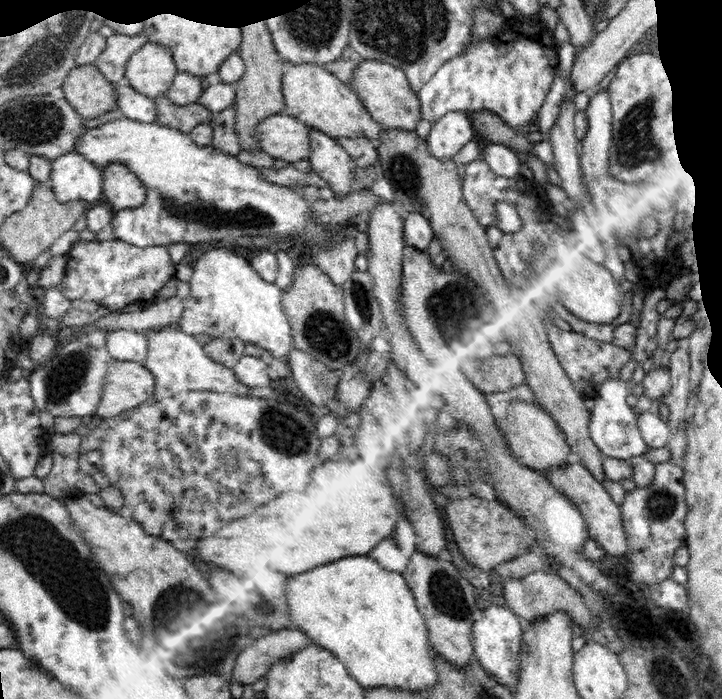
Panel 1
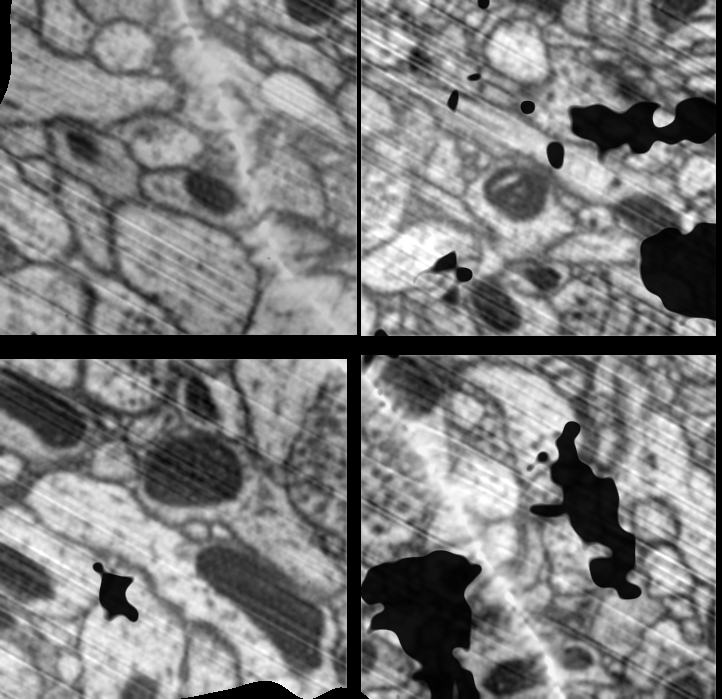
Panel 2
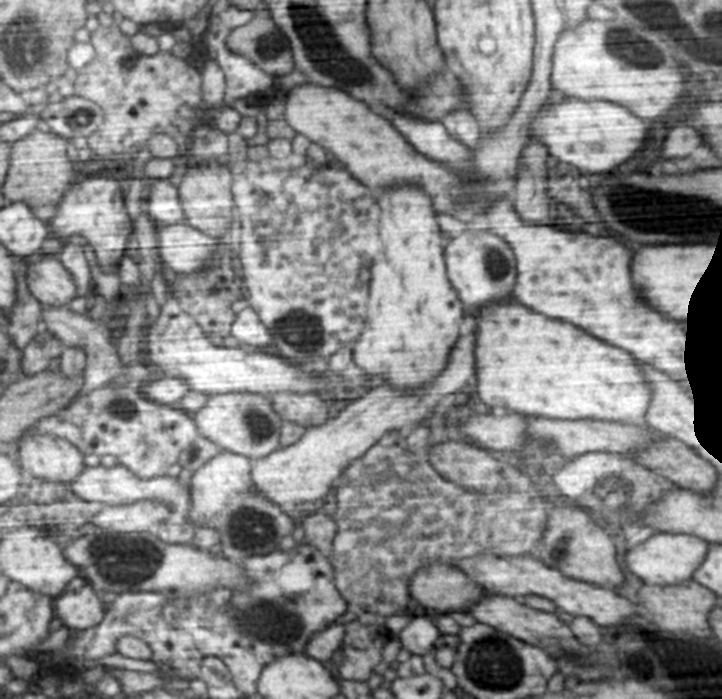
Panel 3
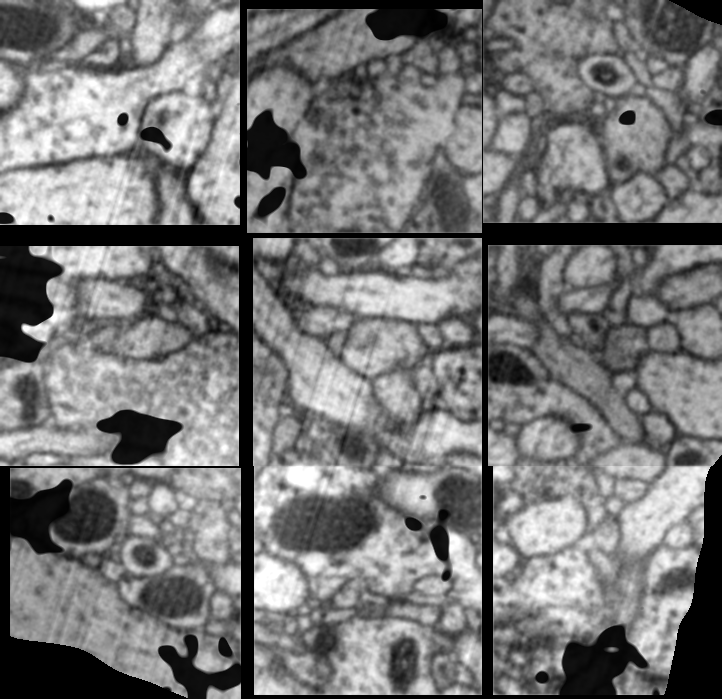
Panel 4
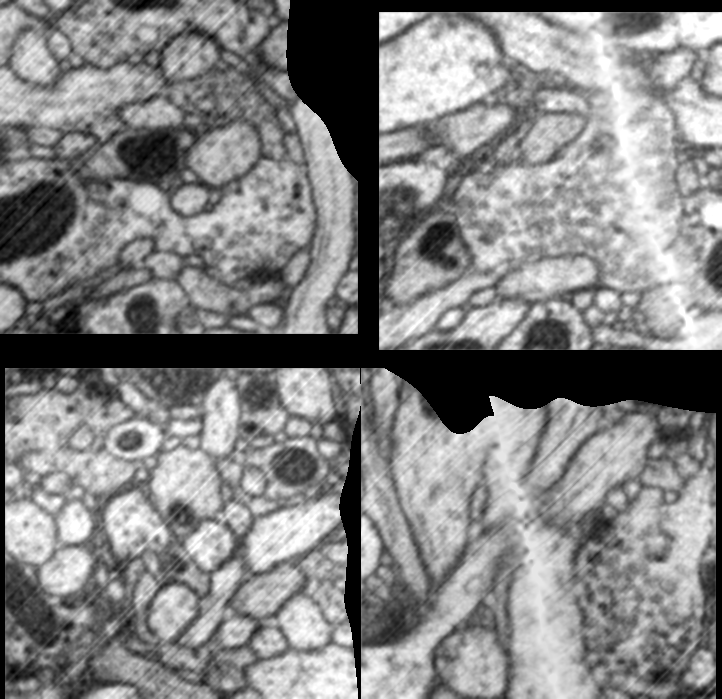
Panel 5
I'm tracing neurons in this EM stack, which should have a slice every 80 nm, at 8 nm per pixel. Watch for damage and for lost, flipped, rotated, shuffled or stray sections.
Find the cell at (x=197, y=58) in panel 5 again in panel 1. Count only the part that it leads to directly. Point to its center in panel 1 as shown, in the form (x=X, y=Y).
(x=286, y=138)

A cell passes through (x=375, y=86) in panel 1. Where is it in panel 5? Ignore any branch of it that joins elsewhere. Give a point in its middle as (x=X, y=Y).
(x=227, y=153)

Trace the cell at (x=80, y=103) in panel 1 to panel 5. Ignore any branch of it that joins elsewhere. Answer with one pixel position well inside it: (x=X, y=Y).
(x=260, y=596)

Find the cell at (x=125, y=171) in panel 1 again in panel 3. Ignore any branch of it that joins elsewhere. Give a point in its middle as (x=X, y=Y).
(x=48, y=281)

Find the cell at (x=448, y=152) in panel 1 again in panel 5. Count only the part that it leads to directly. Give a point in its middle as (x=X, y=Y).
(x=189, y=199)

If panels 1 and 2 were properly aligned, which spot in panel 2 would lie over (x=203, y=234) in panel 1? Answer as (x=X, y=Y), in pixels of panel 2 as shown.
(x=610, y=450)

